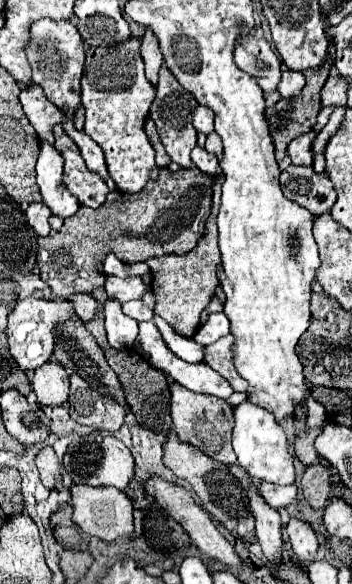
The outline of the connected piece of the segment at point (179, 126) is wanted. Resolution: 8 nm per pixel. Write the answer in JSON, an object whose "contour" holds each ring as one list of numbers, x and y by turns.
{"contour":[[162,66,160,74,158,74,158,96,154,98,152,106,150,106,150,118,156,124,156,130,160,134,160,140,168,152,168,156,172,158,172,162,180,164,182,168,190,168,192,160,190,160,190,152,196,146,196,130,192,126,192,114,198,106,198,102,192,98,192,94,188,94,178,80,172,76,172,72]]}

